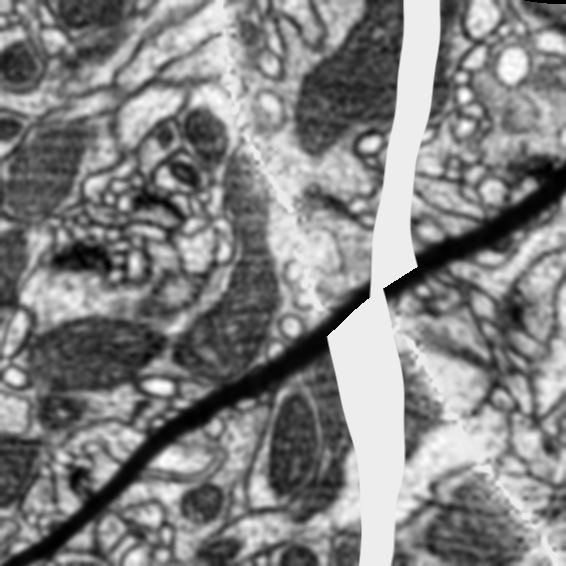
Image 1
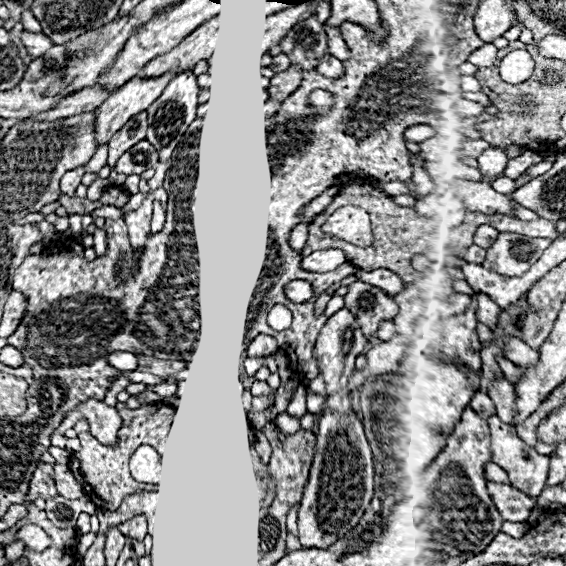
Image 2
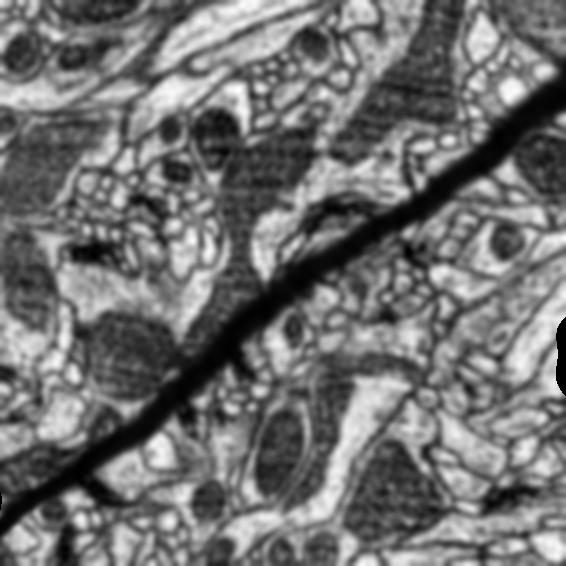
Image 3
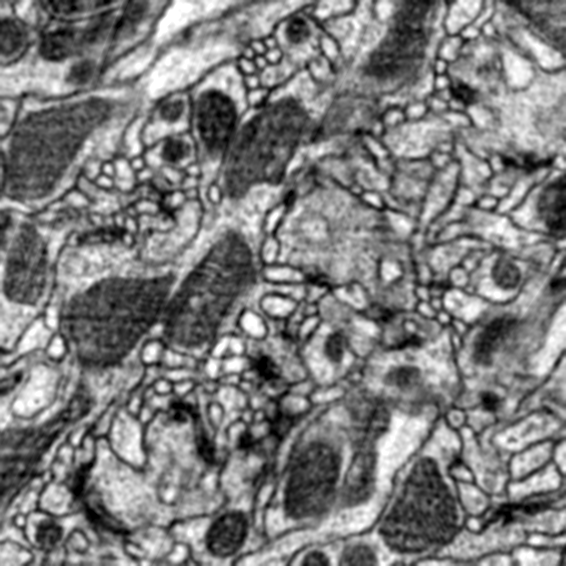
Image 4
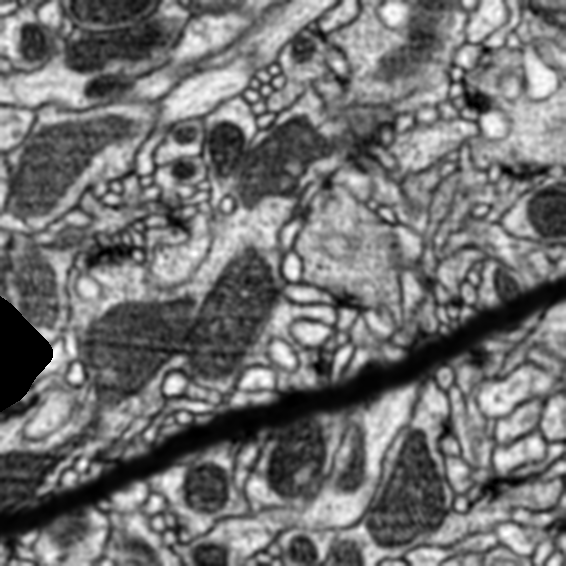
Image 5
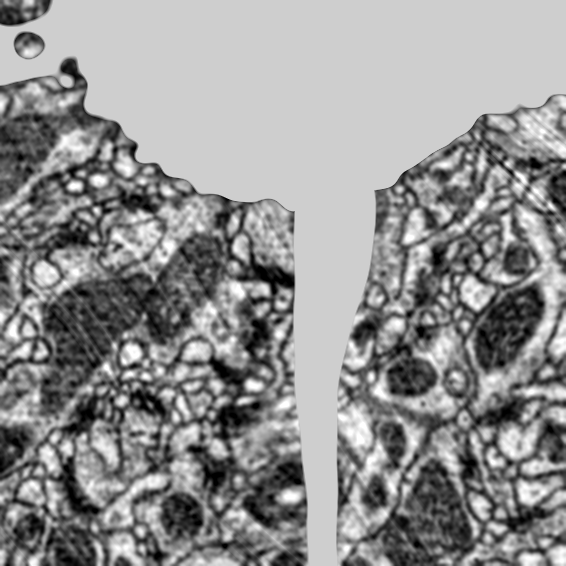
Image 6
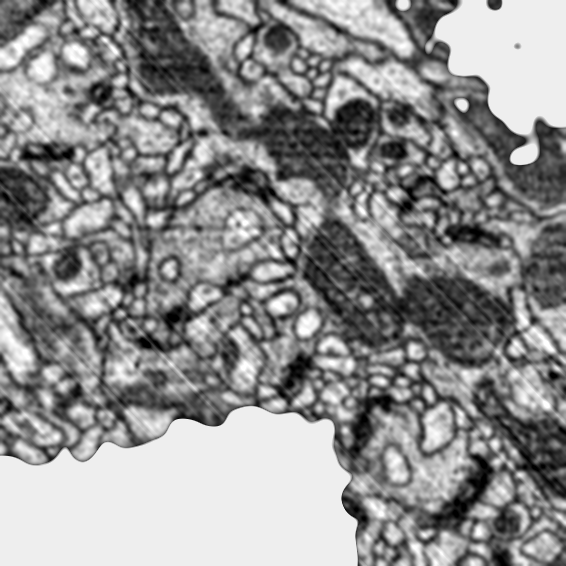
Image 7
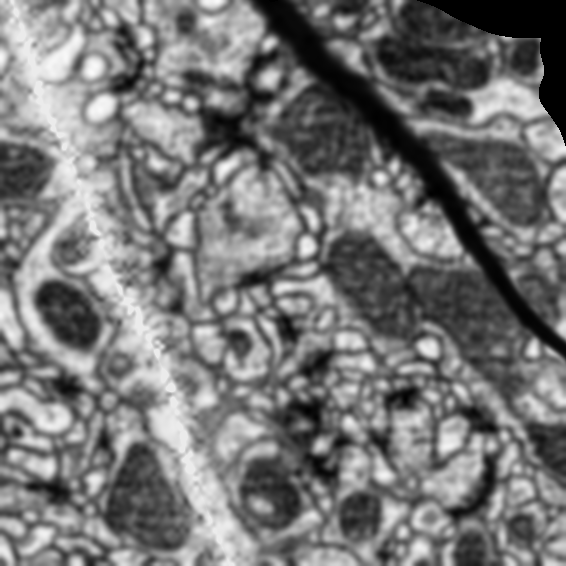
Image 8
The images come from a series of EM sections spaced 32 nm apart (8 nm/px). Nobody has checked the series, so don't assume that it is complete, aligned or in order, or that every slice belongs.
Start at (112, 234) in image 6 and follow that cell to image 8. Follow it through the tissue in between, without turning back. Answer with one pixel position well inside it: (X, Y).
(435, 237)

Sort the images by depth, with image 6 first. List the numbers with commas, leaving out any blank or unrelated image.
6, 8, 5, 4, 7, 3, 2, 1

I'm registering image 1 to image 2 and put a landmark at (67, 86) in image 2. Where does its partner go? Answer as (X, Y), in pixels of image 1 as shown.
(84, 84)

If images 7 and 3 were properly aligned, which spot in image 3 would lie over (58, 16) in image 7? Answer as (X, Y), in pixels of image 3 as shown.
(522, 54)

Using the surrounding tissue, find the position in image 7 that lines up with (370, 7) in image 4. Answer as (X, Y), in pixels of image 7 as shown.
(199, 7)

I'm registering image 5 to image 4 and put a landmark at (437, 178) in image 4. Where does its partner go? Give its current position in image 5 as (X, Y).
(440, 188)

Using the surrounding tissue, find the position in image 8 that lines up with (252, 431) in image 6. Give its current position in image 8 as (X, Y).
(294, 430)

